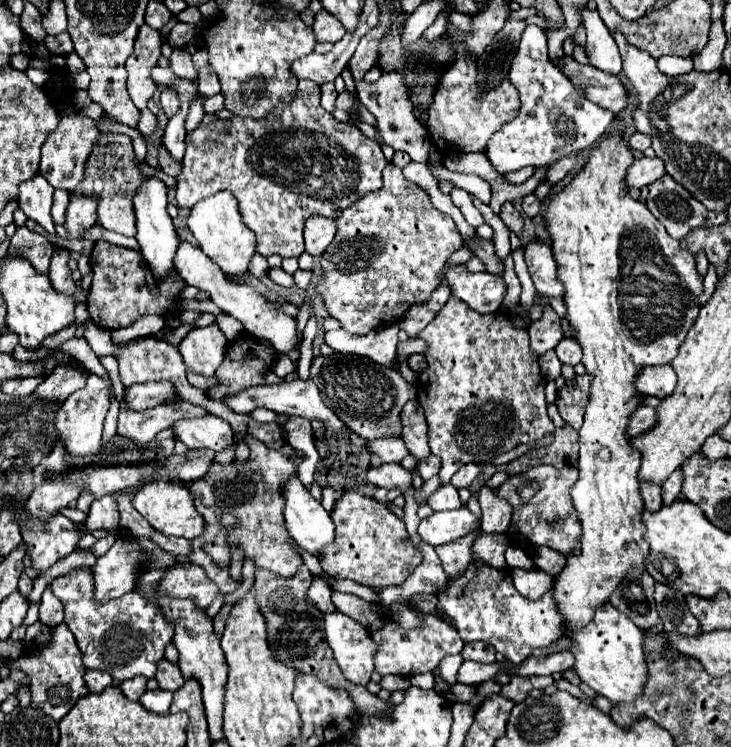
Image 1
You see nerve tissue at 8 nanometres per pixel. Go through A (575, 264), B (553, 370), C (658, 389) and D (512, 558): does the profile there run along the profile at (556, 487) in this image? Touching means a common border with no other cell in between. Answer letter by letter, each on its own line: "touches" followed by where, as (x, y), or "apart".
A: touches (576, 514)
B: apart
C: apart
D: touches (520, 546)

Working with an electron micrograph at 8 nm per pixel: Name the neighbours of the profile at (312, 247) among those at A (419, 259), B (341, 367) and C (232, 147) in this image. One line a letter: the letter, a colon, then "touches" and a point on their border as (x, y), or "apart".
A: touches (333, 238)
B: apart
C: touches (304, 223)

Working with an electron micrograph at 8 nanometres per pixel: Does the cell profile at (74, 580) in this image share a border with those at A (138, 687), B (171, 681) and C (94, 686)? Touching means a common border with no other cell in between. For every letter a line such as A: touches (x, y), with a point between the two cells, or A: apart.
A: touches (133, 677)
B: touches (157, 666)
C: touches (104, 670)

